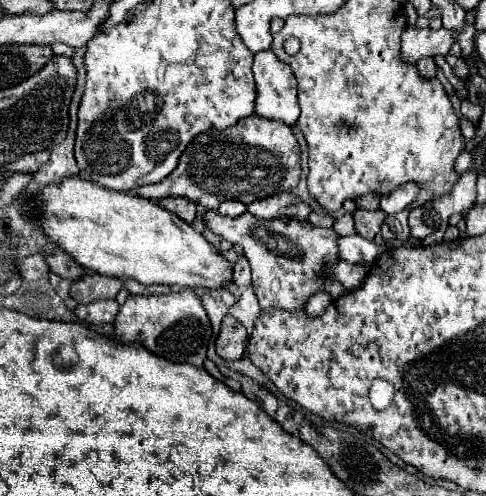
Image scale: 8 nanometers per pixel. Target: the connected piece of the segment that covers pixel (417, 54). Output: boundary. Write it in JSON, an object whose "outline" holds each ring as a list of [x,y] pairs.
{"outline":[[[410,26],[404,34],[402,34],[402,54],[404,60],[410,62],[418,62],[422,56],[446,56],[450,52],[450,46],[456,42],[454,36],[458,32],[454,30],[432,30],[432,28],[418,28],[418,26]]]}

